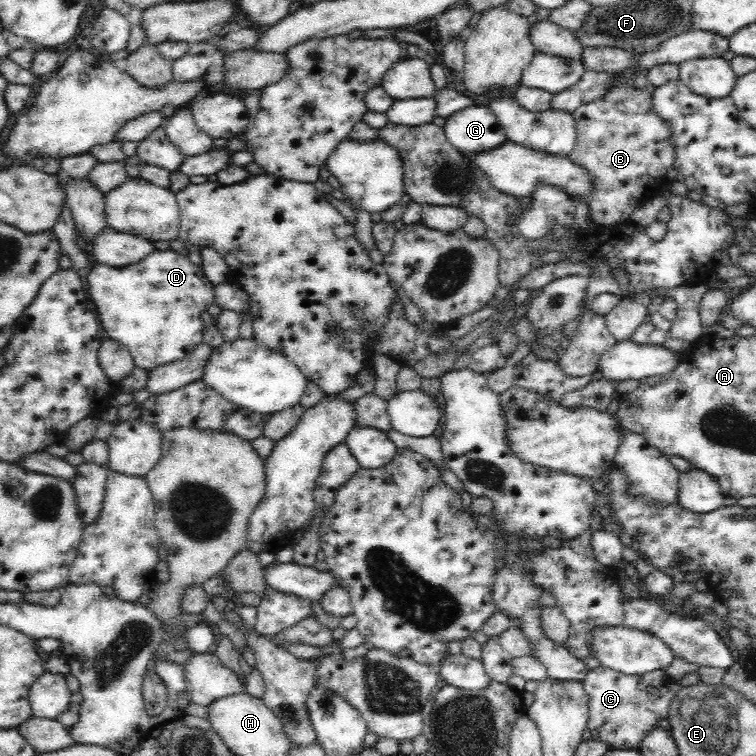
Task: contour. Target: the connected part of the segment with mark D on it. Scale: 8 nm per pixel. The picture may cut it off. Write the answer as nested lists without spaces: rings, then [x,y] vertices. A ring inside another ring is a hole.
[[[171,248],[162,251],[156,250],[153,253],[150,253],[148,257],[144,257],[141,261],[136,262],[136,264],[124,266],[121,269],[115,269],[108,265],[104,266],[104,264],[96,262],[94,266],[91,266],[86,277],[86,284],[88,284],[86,292],[90,294],[90,301],[94,303],[99,322],[103,327],[104,337],[122,344],[132,356],[134,366],[147,371],[156,369],[158,366],[183,360],[186,358],[186,355],[189,355],[200,343],[204,343],[203,331],[205,329],[201,315],[208,312],[208,306],[215,304],[215,294],[212,284],[204,276],[201,267],[194,265],[186,254],[181,255]]]

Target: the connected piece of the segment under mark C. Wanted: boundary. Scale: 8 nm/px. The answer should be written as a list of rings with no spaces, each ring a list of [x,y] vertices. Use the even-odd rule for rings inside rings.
[[[597,667],[586,670],[586,678],[582,680],[582,683],[589,696],[587,729],[590,730],[592,739],[604,741],[610,748],[620,750],[638,749],[643,738],[646,738],[646,735],[655,727],[660,726],[658,722],[668,718],[671,699],[682,688],[679,681],[668,675],[665,669],[630,676],[606,667]]]

